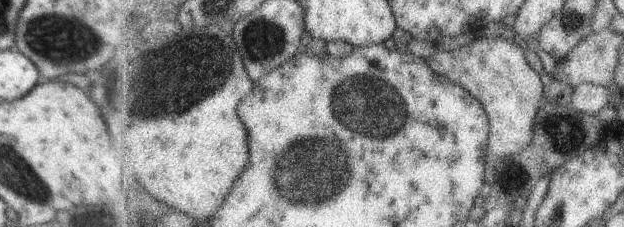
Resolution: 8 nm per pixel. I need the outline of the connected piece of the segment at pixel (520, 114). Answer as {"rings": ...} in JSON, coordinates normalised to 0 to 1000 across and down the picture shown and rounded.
{"rings":[[[813,167],[790,172],[761,172],[755,194],[724,229],[700,225],[700,238],[688,256],[691,300],[697,300],[697,317],[710,326],[723,344],[731,370],[748,370],[748,392],[756,414],[768,423],[779,467],[779,485],[785,498],[788,581],[787,581],[787,652],[780,687],[782,727],[798,731],[808,700],[816,687],[833,683],[854,630],[857,604],[857,555],[862,529],[864,493],[873,449],[875,379],[851,273],[848,273],[848,225]]]}

